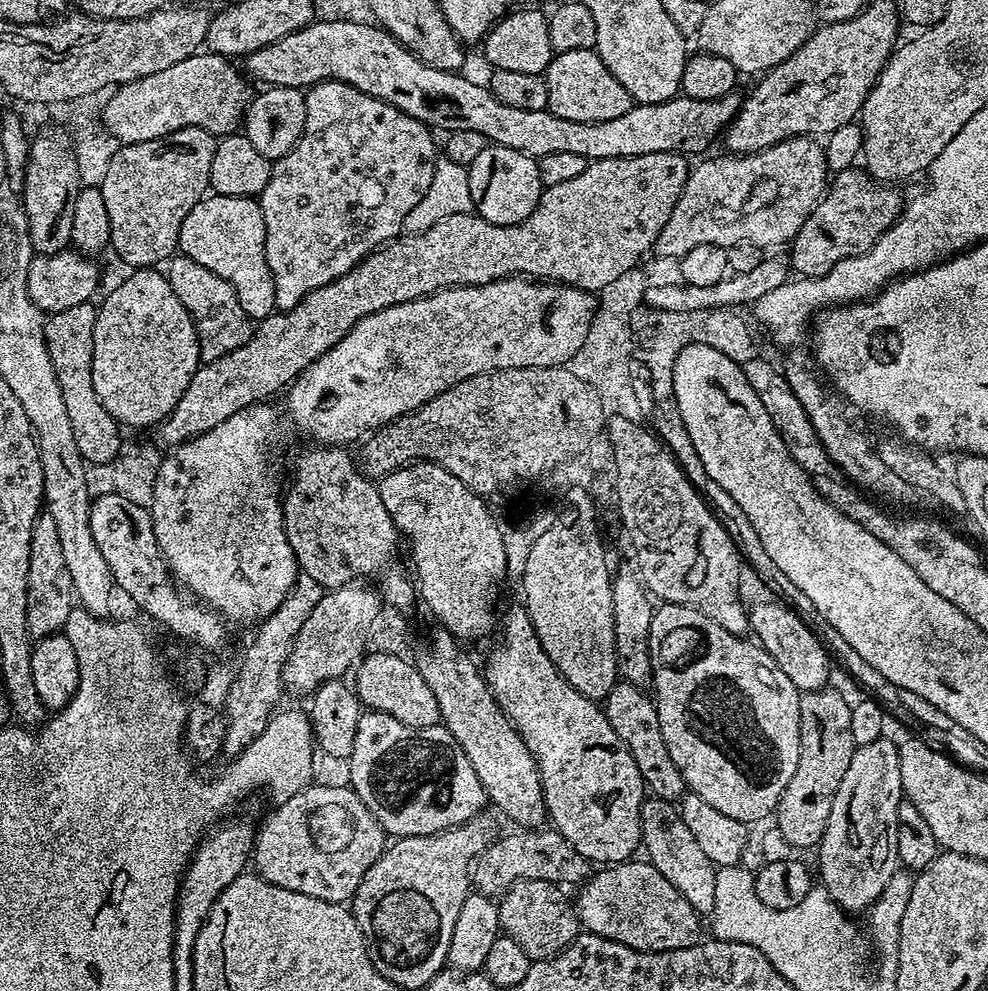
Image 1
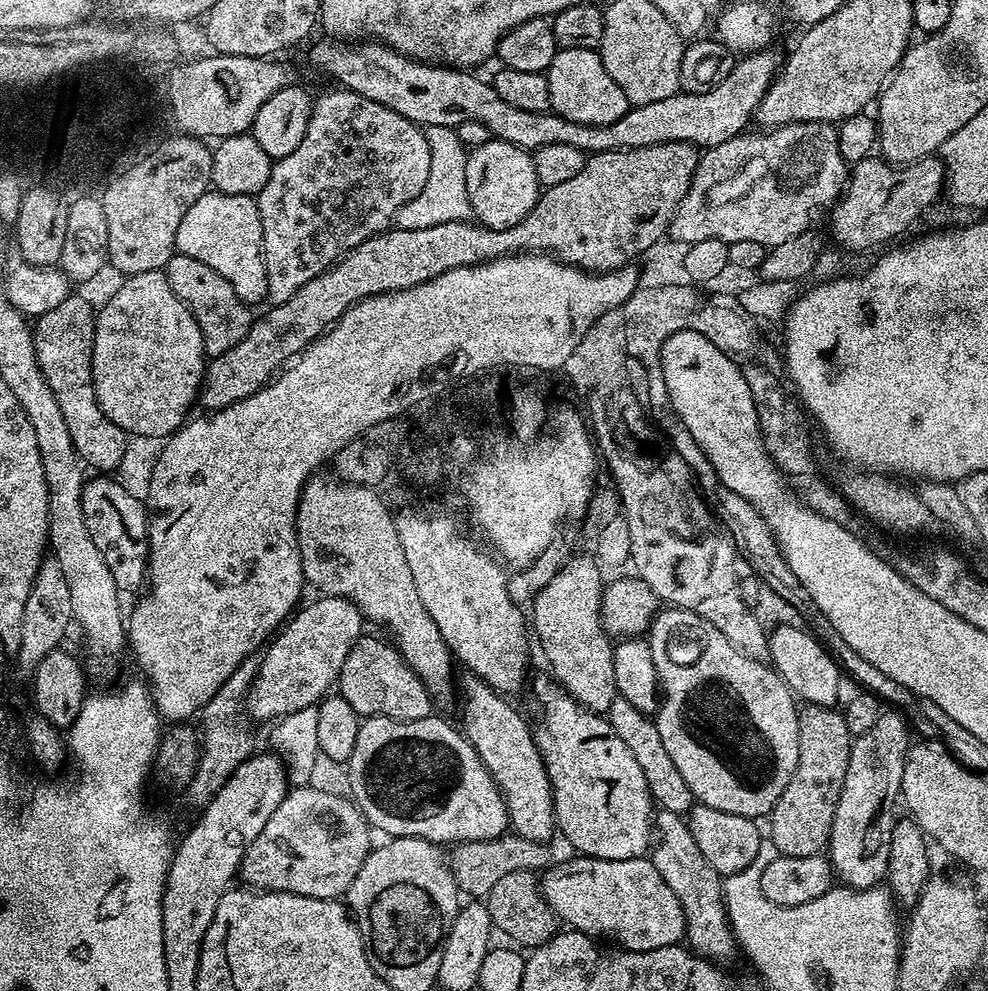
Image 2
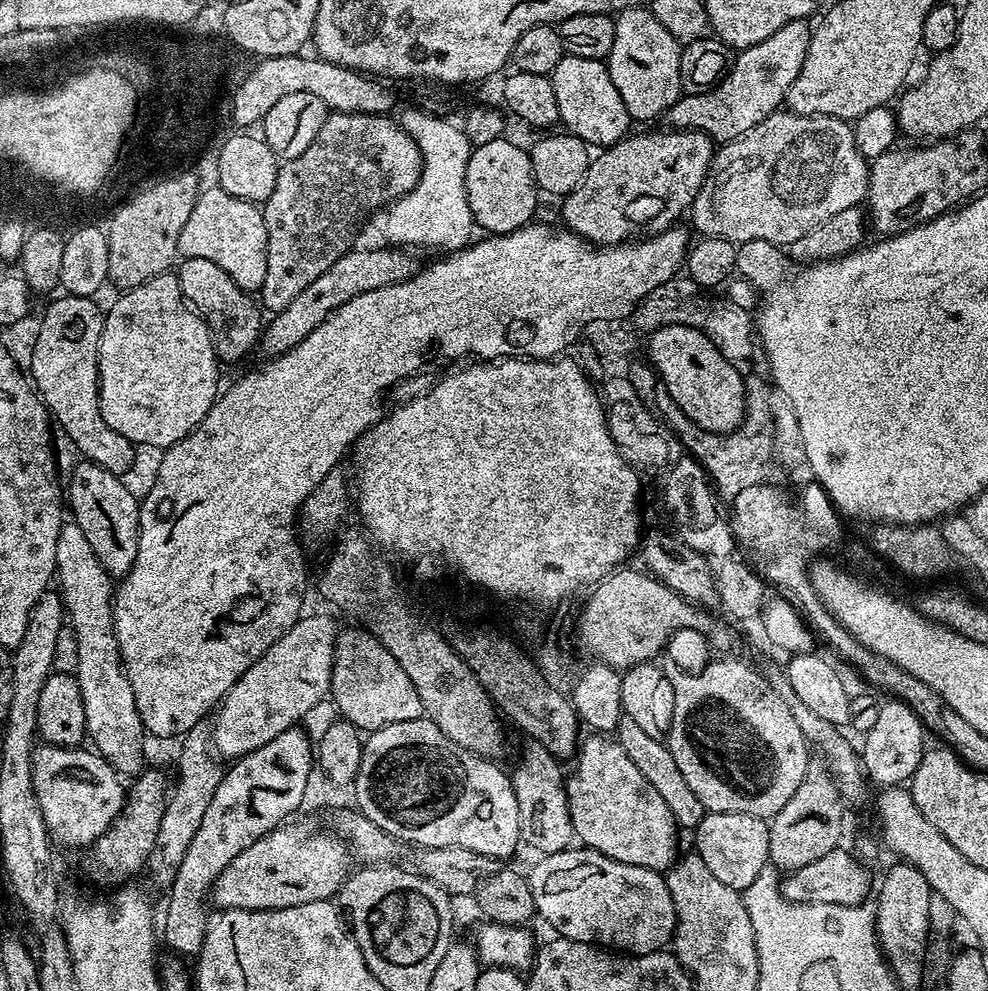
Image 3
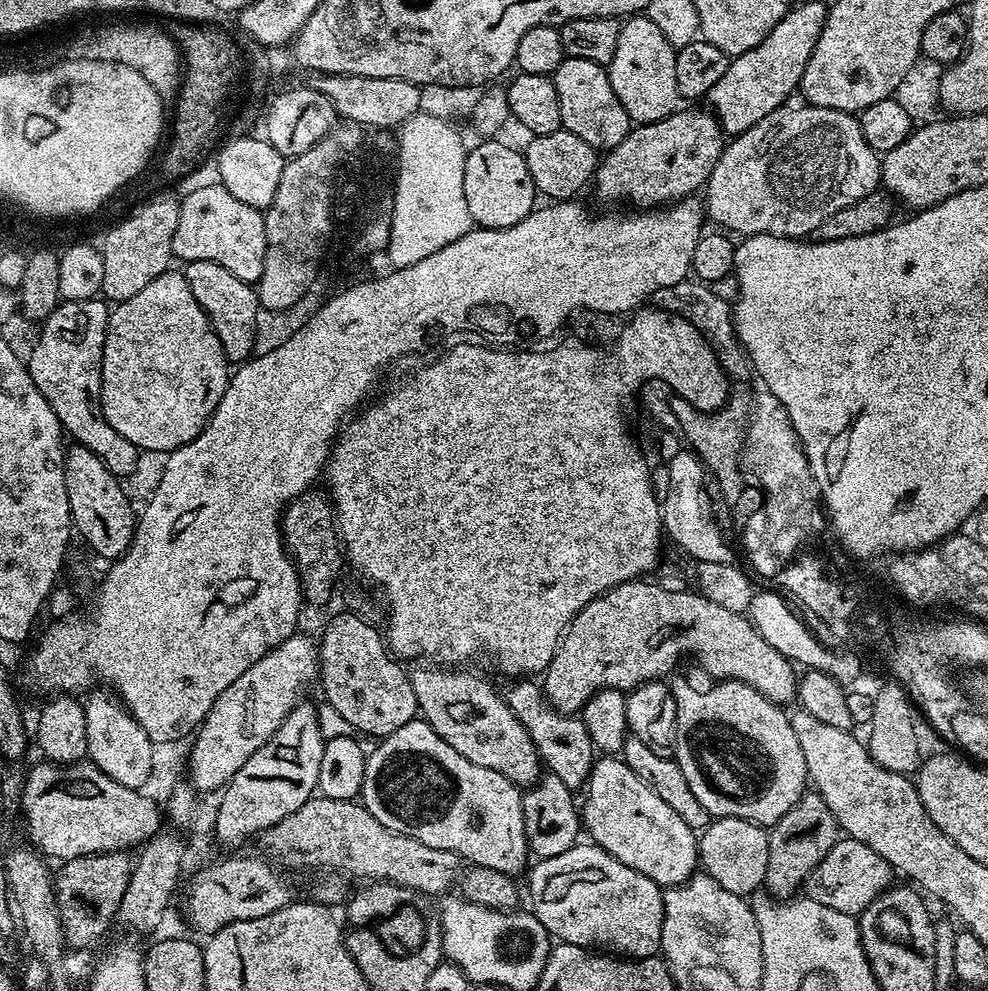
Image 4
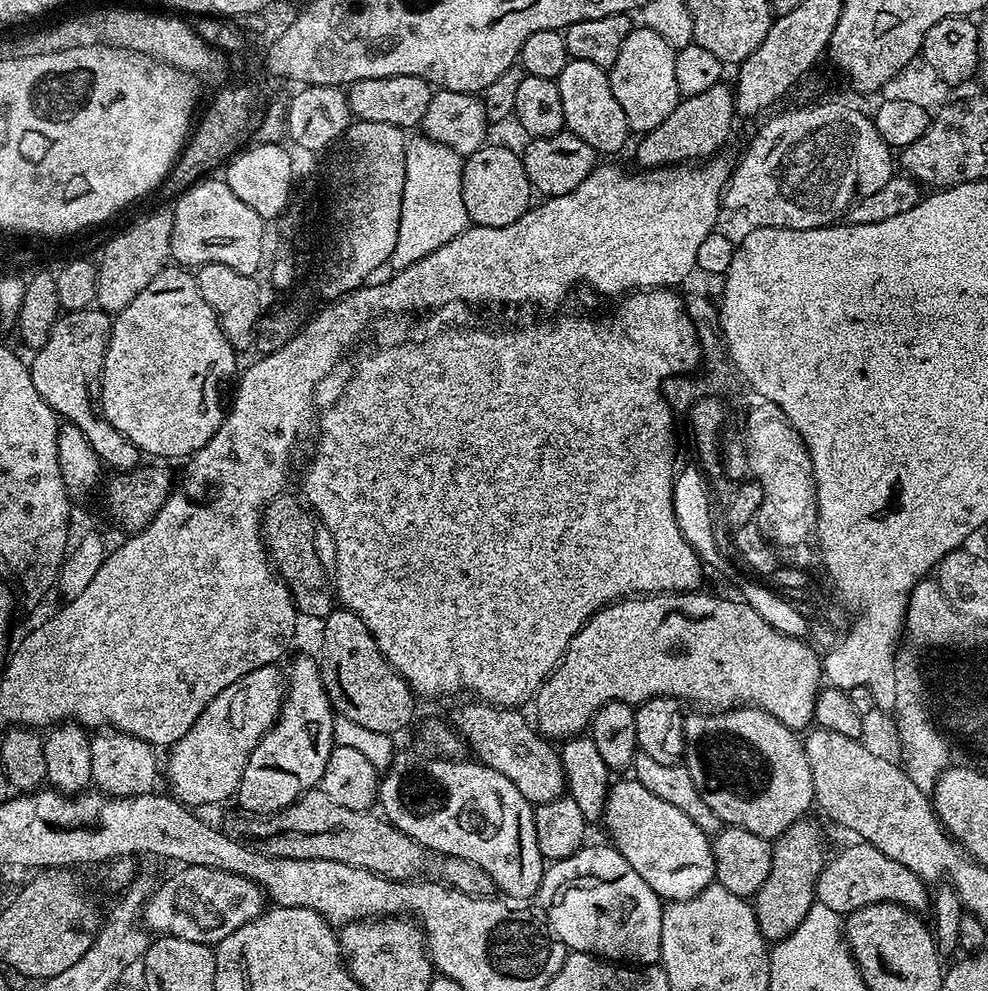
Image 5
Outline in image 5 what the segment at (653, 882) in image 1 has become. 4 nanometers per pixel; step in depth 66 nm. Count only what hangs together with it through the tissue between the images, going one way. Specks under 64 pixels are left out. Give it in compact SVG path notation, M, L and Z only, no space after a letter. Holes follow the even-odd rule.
M585 846L570 858L551 861L540 883L539 900L539 911L565 949L629 966L659 961L664 904L616 848Z

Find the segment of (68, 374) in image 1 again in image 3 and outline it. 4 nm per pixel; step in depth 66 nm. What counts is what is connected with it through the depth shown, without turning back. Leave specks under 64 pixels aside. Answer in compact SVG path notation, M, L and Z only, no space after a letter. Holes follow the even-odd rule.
M90 296L60 297L49 306L40 320L36 341L32 344L30 380L51 419L60 423L68 440L81 452L83 459L118 477L134 466L137 445L131 444L118 430L106 426L100 409L100 371L98 342L102 338L104 312Z

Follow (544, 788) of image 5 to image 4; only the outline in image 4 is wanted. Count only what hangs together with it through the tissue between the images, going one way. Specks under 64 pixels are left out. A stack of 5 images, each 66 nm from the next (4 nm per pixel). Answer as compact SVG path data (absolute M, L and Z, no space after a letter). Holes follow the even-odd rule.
M428 666L432 668L411 669L414 698L419 715L462 758L474 762L474 766L486 766L494 774L502 774L510 783L527 790L540 779L542 761L540 752L526 726L518 722L507 699L500 696L480 676L464 672L460 666Z

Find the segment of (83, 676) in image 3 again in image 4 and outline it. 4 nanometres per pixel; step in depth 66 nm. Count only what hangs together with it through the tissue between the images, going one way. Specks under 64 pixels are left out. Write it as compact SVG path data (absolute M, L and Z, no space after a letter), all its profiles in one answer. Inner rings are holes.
M107 691L95 692L87 697L89 700L84 704L87 759L97 764L102 774L114 778L114 782L138 790L148 780L152 770L152 740L115 695Z

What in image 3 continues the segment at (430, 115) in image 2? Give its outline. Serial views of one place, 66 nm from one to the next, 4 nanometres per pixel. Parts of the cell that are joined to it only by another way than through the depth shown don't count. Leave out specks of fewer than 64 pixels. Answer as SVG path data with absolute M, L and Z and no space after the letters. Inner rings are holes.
M808 20L786 22L786 26L774 30L770 38L743 49L737 55L740 57L731 61L719 84L707 92L681 95L680 100L664 113L663 123L668 123L665 125L672 130L705 132L714 142L733 140L738 138L738 134L746 134L746 130L758 126L758 122L785 103L794 78L798 78L802 70L802 62L806 62L811 37L812 28Z

